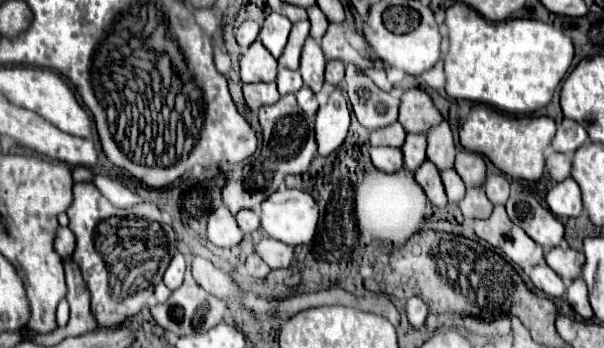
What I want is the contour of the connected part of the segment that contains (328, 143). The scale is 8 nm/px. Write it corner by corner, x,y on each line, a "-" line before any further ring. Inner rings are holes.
341,89
329,95
329,101
319,107
315,121
315,135
319,145
319,155
333,153
347,137
349,131
349,111

